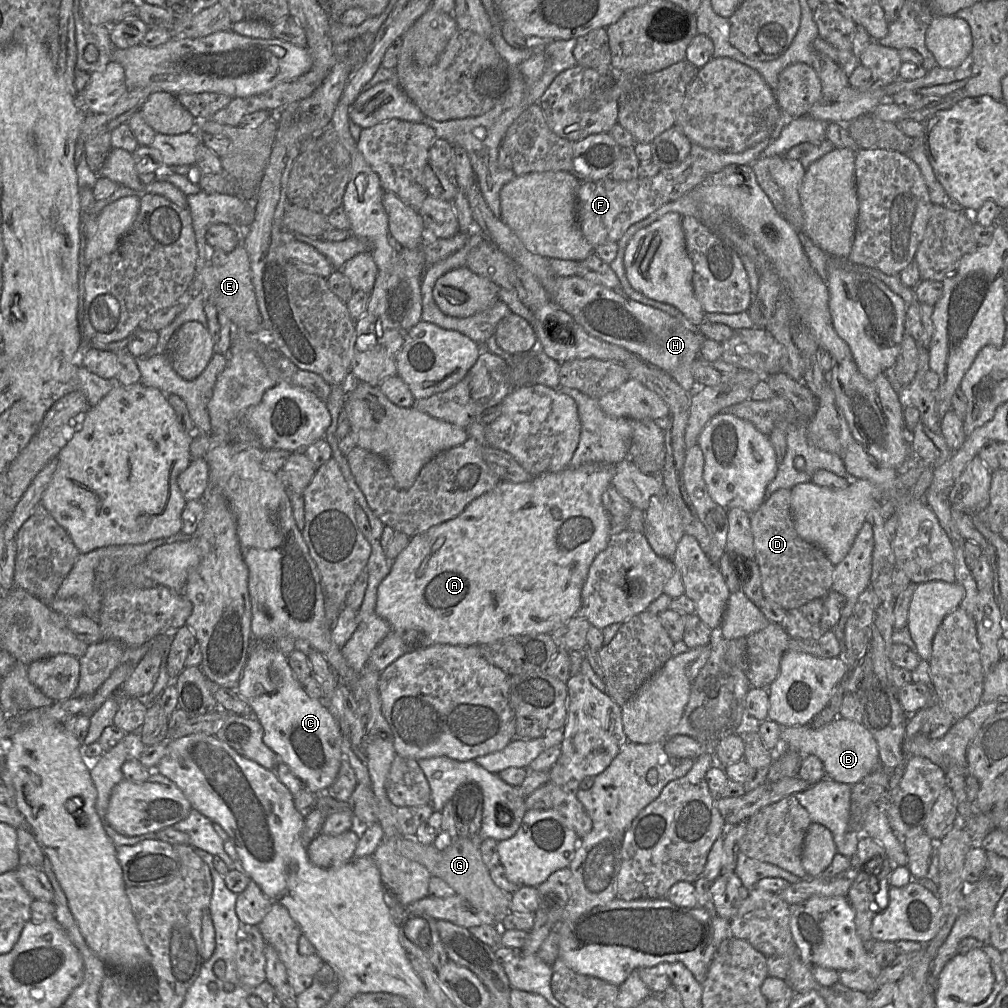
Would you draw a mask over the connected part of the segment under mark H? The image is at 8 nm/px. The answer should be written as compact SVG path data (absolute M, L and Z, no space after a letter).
M578 276L557 277L552 300L570 314L589 335L625 348L648 364L666 372L686 391L697 388L691 366L698 357L700 346L706 338L697 329L698 326L691 326L683 317L671 316L662 310L631 300L620 291L591 283Z

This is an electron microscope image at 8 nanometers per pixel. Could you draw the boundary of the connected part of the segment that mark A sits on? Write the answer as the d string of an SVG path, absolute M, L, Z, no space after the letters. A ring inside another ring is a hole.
M592 462L578 468L566 467L557 472L546 472L526 482L501 481L489 492L474 499L456 517L435 525L427 531L411 537L408 546L392 562L389 574L377 590L375 611L385 619L391 630L400 634L410 648L435 644L481 645L493 643L508 636L550 634L575 616L581 605L581 590L595 557L606 548L612 534L611 519L602 504L602 494L611 484L615 464Z

